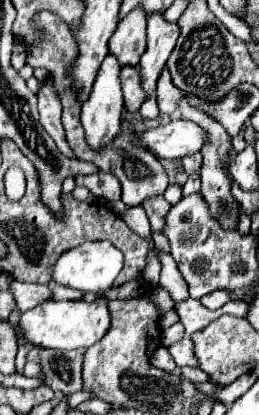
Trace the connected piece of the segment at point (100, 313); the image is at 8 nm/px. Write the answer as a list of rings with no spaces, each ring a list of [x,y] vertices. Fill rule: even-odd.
[[[97,297],[91,303],[87,303],[83,299],[81,301],[53,301],[53,299],[49,299],[21,315],[21,329],[33,345],[51,347],[51,349],[59,349],[59,351],[91,347],[105,335],[105,331],[109,331],[111,315],[109,315],[107,303],[109,303],[107,297]]]

